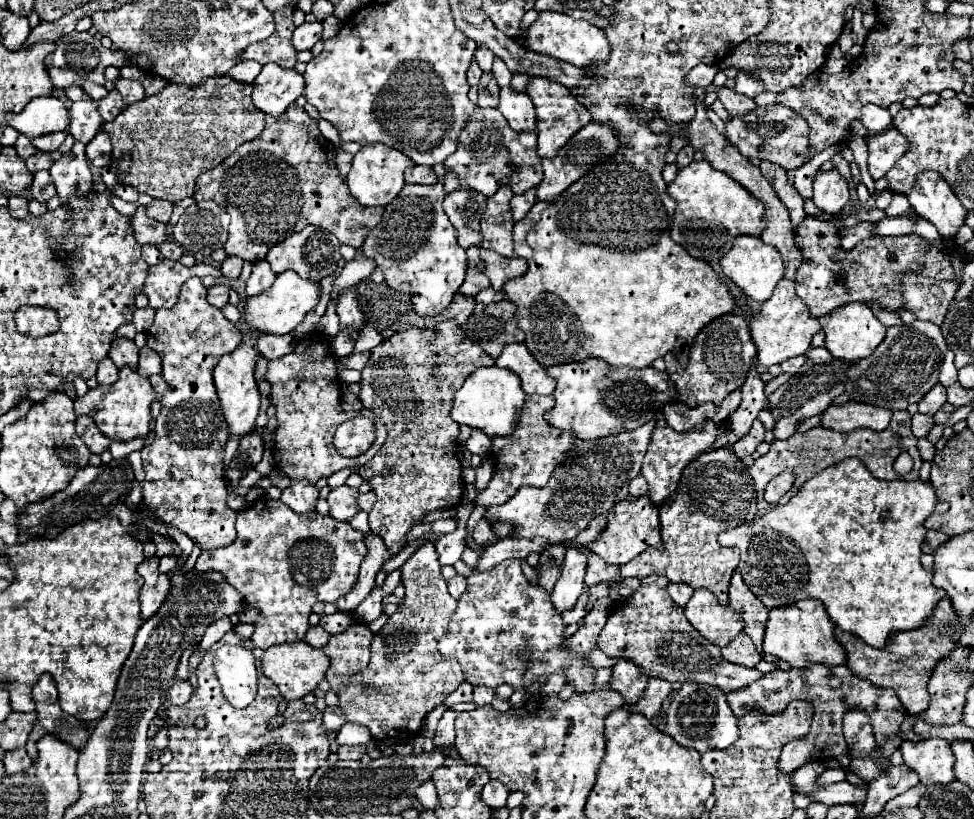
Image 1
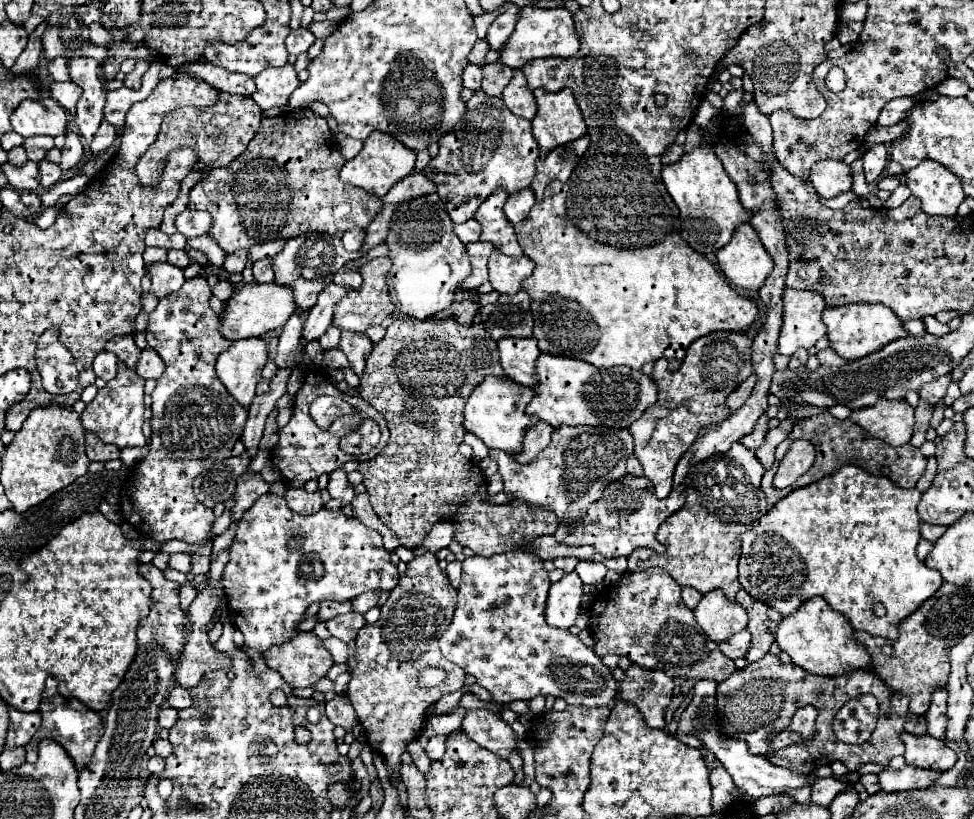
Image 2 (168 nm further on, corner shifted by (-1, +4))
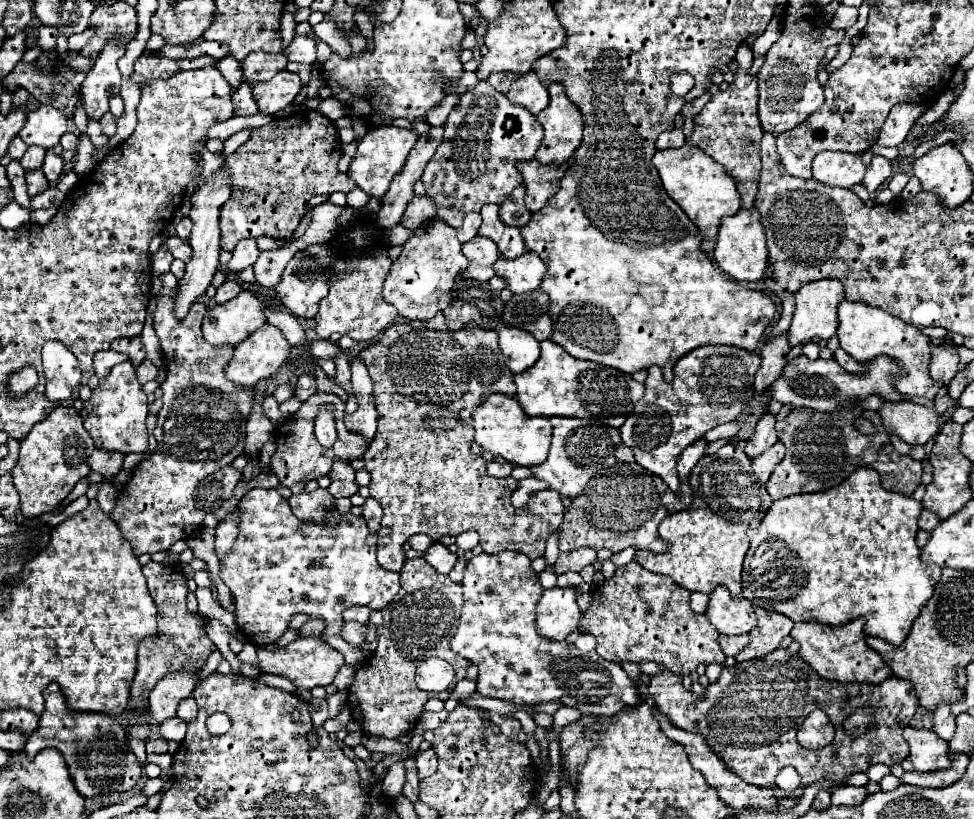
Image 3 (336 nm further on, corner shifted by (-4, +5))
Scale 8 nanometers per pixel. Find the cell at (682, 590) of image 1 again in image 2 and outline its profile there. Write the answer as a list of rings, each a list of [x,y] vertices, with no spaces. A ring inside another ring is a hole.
[[[685,586],[681,594],[683,594],[683,602],[685,602],[685,606],[687,606],[687,608],[695,608],[695,606],[699,604],[699,600],[703,598],[703,594],[701,594],[699,590],[689,588],[689,586]]]

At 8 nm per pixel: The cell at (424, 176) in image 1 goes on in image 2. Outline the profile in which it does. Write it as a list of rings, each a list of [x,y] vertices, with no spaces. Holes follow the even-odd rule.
[[[411,172],[409,176],[405,176],[403,180],[399,180],[391,192],[387,192],[387,196],[383,196],[385,204],[403,204],[403,200],[413,200],[415,196],[427,196],[435,192],[435,184],[423,174],[415,174]]]

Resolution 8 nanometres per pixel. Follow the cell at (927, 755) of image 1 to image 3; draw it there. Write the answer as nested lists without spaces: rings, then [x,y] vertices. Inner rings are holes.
[[[904,727],[904,739],[910,745],[910,761],[916,771],[940,771],[952,765],[948,743],[926,729]]]

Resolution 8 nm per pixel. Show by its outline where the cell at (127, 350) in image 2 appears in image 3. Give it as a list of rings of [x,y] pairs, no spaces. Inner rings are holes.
[[[140,337],[116,339],[116,341],[112,343],[112,349],[114,349],[114,351],[120,351],[120,353],[126,353],[126,355],[130,357],[130,363],[132,363],[134,367],[138,367],[138,365],[144,361],[144,357],[146,357],[144,345],[142,345]]]

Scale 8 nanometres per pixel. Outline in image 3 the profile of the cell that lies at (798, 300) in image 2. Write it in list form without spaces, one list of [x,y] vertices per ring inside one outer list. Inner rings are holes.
[[[820,279],[820,281],[810,281],[802,285],[796,291],[796,311],[792,317],[792,325],[788,329],[790,347],[810,343],[814,341],[814,337],[818,337],[820,341],[828,341],[836,333],[836,327],[838,327],[836,309],[842,299],[844,299],[844,287],[836,279]]]

